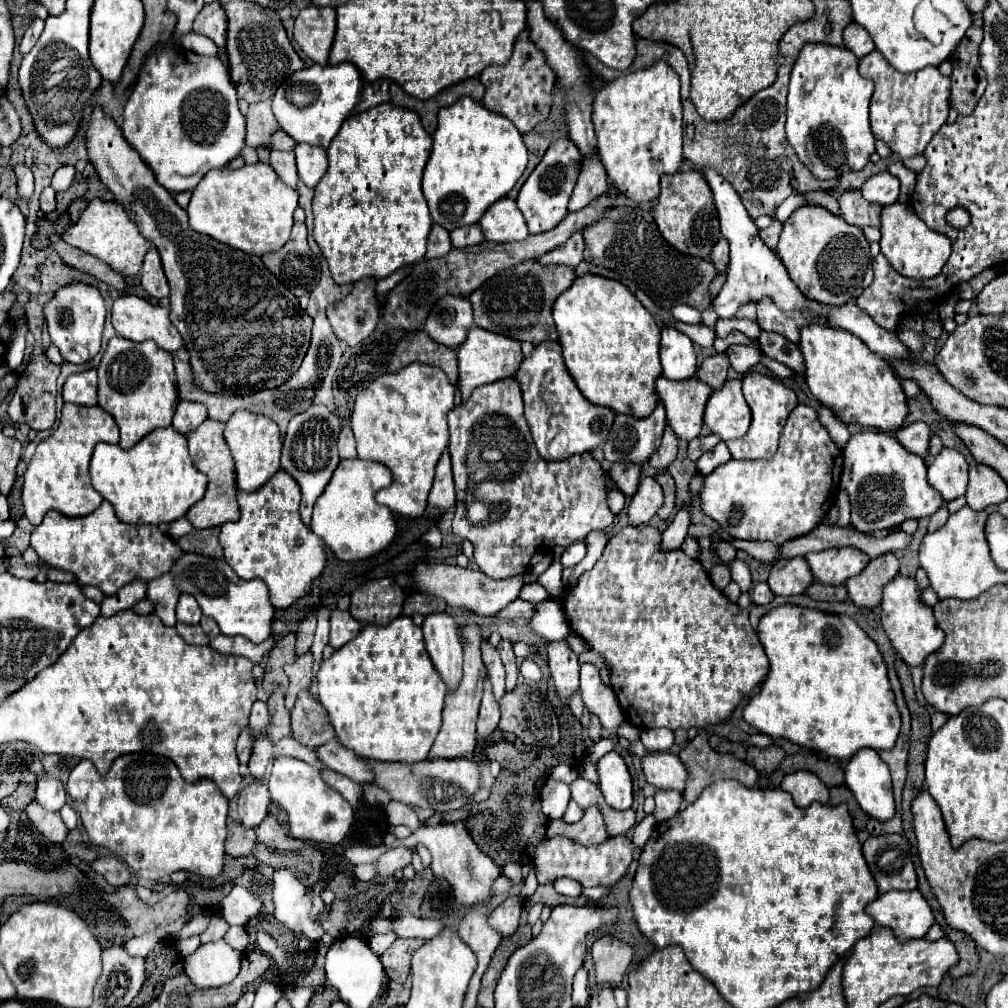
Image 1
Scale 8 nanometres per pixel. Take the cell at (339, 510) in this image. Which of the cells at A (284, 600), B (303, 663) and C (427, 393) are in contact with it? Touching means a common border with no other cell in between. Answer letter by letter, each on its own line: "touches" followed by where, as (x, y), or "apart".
A: touches (317, 535)
B: apart
C: touches (382, 488)

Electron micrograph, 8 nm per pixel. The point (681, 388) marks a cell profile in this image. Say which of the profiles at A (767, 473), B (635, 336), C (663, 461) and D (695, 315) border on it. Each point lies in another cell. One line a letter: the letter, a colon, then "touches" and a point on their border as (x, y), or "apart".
A: apart
B: touches (655, 387)
C: touches (673, 431)
D: apart

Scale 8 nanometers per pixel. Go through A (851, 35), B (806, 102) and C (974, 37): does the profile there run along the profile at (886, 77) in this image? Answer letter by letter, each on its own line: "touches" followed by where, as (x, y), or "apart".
A: touches (867, 53)
B: touches (870, 98)
C: touches (950, 90)

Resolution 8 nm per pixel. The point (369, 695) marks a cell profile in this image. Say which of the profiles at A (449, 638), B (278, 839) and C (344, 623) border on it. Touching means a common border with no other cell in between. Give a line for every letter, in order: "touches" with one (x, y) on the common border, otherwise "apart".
A: touches (430, 659)
B: apart
C: touches (351, 639)

